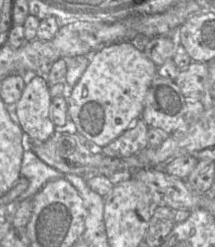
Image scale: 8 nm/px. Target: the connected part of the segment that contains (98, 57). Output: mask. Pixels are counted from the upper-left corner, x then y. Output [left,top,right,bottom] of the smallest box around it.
[68,40,157,147]

